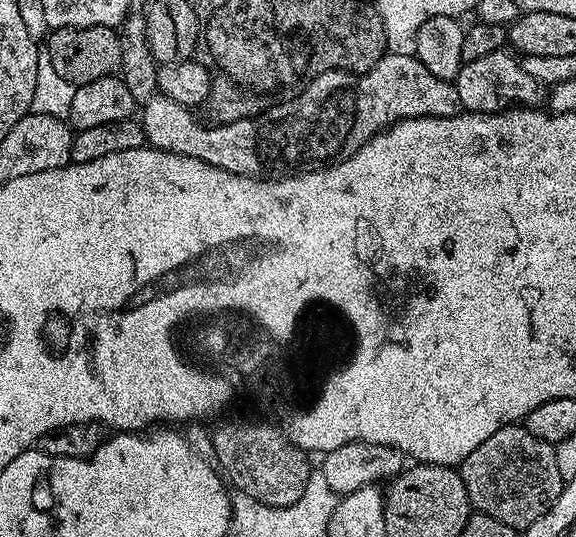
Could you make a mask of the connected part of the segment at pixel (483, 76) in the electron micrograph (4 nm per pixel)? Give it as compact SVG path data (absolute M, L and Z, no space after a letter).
M506 50L465 61L452 83L468 112L505 112L515 106L538 106L544 100L543 85L532 74L524 74L519 57Z

